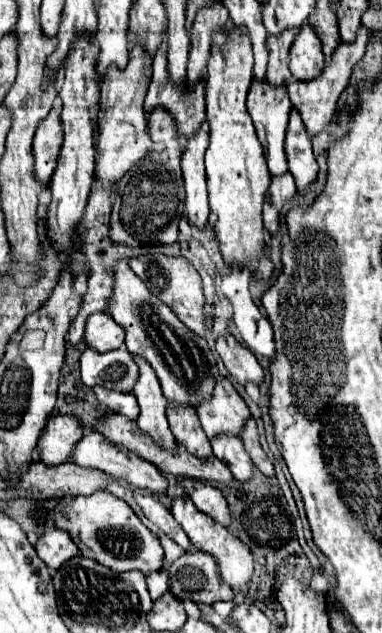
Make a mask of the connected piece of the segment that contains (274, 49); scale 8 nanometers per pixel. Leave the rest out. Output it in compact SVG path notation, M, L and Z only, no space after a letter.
M287 28L277 36L267 38L267 52L269 52L269 64L267 64L267 80L275 86L285 84L291 78L289 70L289 48L299 34L301 28Z

